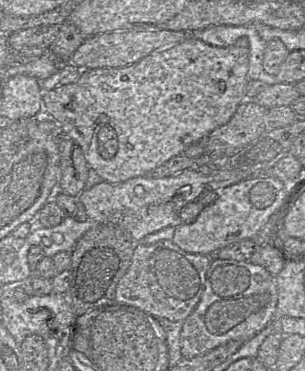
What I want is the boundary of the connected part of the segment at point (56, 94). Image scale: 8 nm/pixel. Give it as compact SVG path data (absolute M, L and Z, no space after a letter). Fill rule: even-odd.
M189 36L183 42L153 51L136 63L126 67L82 69L80 77L74 83L43 91L43 114L58 123L64 134L81 148L89 167L97 172L102 181L117 184L131 178L146 176L171 158L183 154L190 144L203 140L213 130L228 123L238 106L244 100L247 100L245 90L249 81L247 76L248 64L249 41L247 37L239 38L229 47L220 48Z

